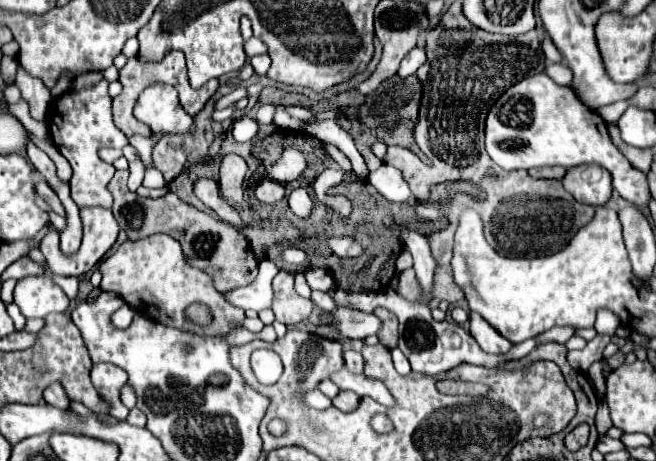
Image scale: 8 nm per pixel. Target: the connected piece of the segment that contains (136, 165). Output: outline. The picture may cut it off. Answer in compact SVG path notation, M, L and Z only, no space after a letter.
M141 160L129 163L130 176L128 179L128 188L136 191L141 185L144 178L144 166Z

